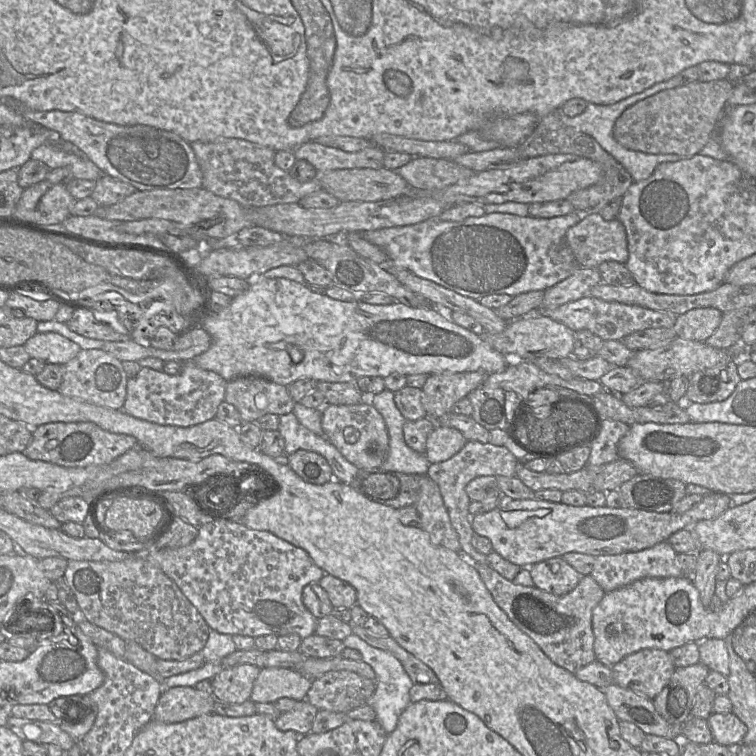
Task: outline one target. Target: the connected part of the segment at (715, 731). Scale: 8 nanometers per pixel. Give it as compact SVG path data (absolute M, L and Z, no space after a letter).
M732 712L712 713L707 719L713 741L728 747L740 745L747 734L746 725Z

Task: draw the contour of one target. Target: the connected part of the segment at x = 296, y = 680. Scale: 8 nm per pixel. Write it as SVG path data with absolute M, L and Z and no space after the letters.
M263 667L254 681L250 700L272 704L280 698L303 701L311 684L312 680L295 669Z

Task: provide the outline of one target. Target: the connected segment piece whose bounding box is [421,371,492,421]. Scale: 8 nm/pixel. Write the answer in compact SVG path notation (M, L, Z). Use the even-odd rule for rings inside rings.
M483 371L431 374L422 390L422 404L427 417L436 421L451 412L456 402L483 385L488 374Z

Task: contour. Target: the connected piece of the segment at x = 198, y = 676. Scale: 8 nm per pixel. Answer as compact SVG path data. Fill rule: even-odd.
M211 629L208 640L200 651L205 658L205 664L198 669L166 678L163 681L164 689L177 686L195 687L202 680L211 680L223 669L222 659L236 650L231 635Z

